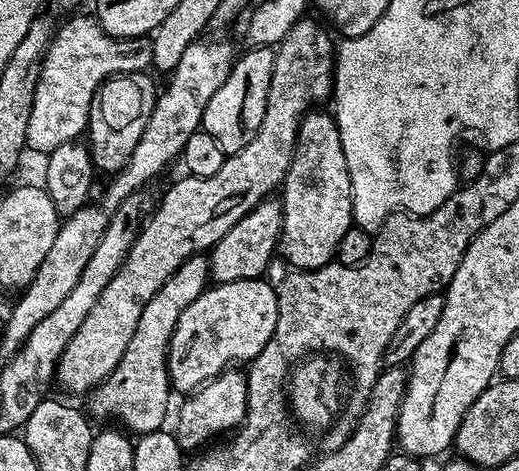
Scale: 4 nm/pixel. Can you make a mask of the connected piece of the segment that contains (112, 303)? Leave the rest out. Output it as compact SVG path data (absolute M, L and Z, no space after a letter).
M311 17L299 19L294 29L290 29L290 33L286 33L286 37L275 48L270 93L266 97L266 113L262 113L262 125L258 125L258 133L254 133L254 141L250 141L246 149L238 149L238 153L227 156L222 169L218 169L218 173L210 177L194 177L193 175L183 177L184 179L178 180L161 199L158 199L154 210L141 226L134 245L124 259L123 265L118 269L118 273L114 273L110 285L102 289L102 297L98 297L94 309L90 309L86 321L78 325L78 333L70 337L70 345L66 345L56 366L55 382L57 384L61 383L66 390L83 396L95 389L103 379L110 377L118 361L122 361L122 353L126 353L130 345L130 337L134 337L138 329L138 317L142 317L142 309L152 300L154 293L158 293L158 289L166 285L166 281L172 278L173 273L191 255L211 252L214 244L222 241L222 237L226 237L226 233L230 233L230 229L234 229L234 225L238 225L238 221L242 221L242 217L246 217L246 213L250 213L254 205L269 198L275 192L272 190L275 187L277 190L283 184L286 173L290 169L300 123L309 111L323 104L320 102L327 95L329 98L333 94L335 70L336 47L334 39L332 43L331 37L328 36L327 29L322 24L315 23Z

